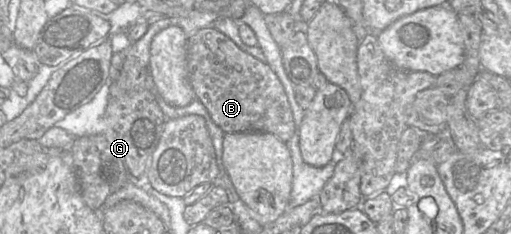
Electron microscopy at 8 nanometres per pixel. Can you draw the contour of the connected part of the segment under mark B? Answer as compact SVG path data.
M214 27L200 29L188 39L186 61L189 81L197 99L203 103L213 122L224 133L261 131L271 133L286 143L297 131L287 95L269 65L242 51Z

